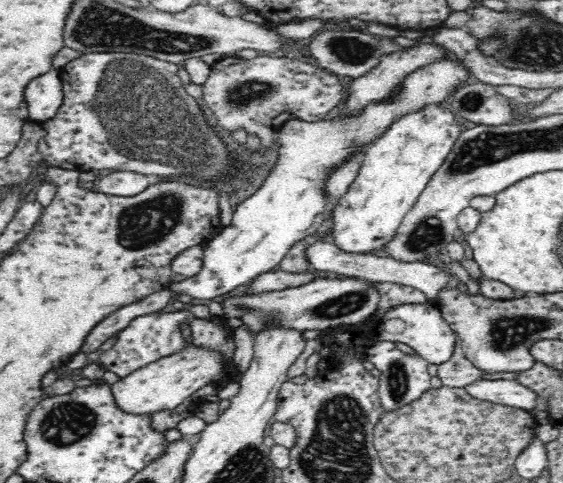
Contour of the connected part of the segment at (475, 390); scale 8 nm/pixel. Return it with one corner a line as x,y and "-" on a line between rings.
480,379
467,385
466,390
475,398
529,411
537,405
538,393
516,379

